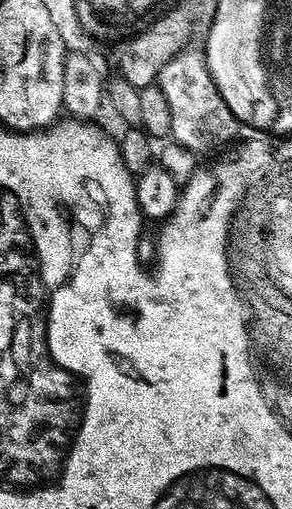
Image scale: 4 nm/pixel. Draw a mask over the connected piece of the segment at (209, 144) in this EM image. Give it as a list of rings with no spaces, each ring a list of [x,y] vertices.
[[[187,47],[177,51],[172,59],[162,67],[157,78],[157,86],[166,97],[171,111],[172,140],[196,153],[203,153],[215,147],[228,146],[236,142],[243,124],[238,120],[226,101],[218,93],[210,77],[204,54],[197,48]]]

